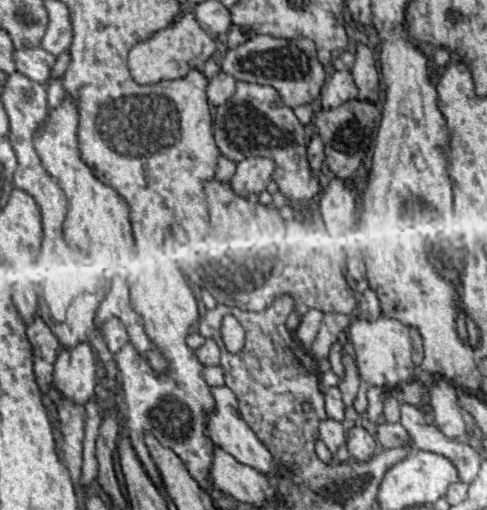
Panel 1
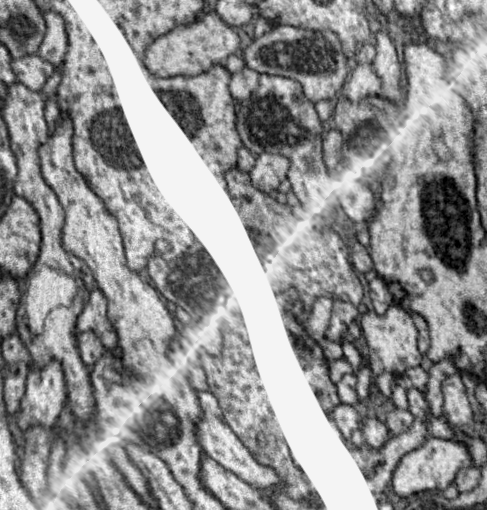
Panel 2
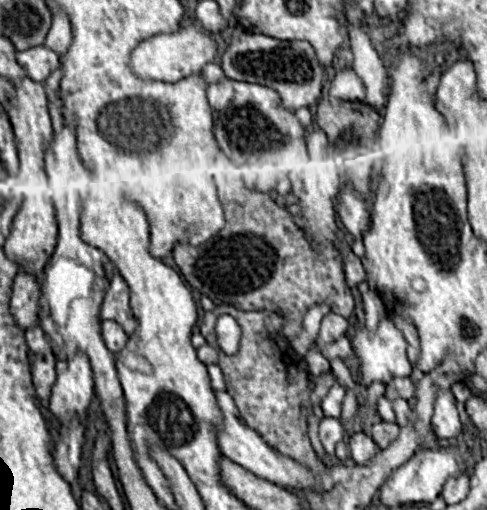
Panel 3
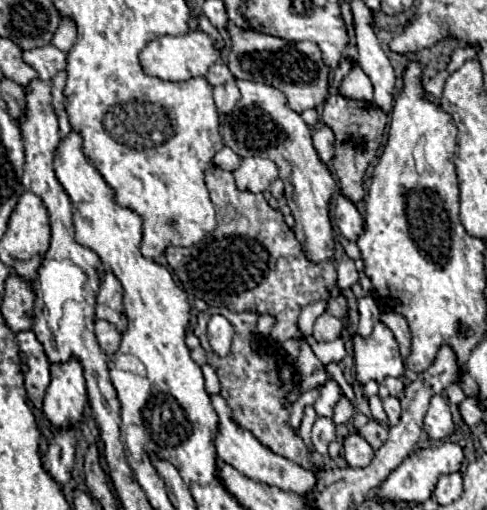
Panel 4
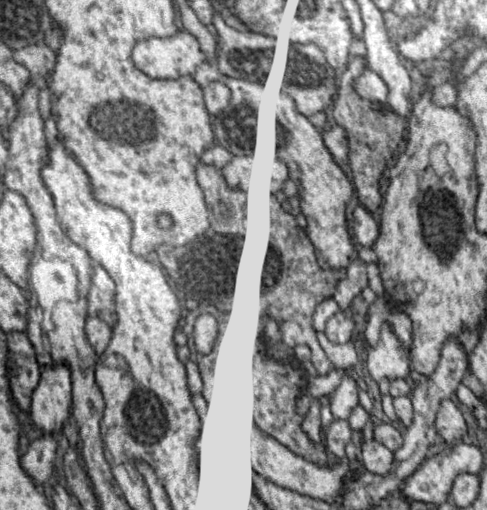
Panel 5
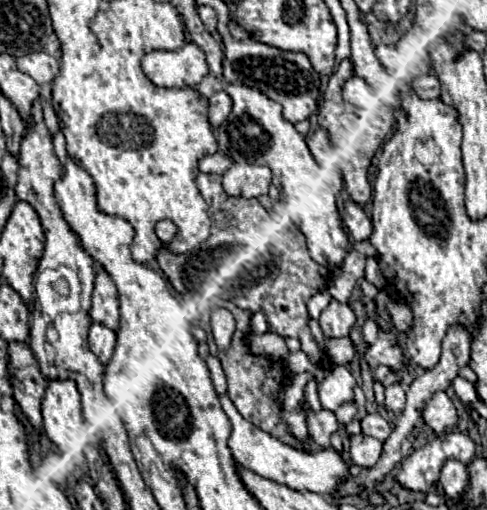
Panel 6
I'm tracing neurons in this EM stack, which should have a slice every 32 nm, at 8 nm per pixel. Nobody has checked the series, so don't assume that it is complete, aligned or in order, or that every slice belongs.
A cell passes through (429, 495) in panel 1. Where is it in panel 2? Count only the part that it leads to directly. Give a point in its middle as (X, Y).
(433, 467)

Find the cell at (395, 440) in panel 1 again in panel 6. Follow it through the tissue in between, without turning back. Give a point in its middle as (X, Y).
(374, 425)

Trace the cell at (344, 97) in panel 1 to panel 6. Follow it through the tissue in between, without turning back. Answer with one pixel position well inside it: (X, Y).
(359, 93)

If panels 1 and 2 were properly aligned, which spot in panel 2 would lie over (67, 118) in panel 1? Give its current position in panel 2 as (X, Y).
(64, 126)

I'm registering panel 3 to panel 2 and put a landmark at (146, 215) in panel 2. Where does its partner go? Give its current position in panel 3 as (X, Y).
(177, 197)

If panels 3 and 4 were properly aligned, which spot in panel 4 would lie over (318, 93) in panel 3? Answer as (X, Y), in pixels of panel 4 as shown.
(325, 93)

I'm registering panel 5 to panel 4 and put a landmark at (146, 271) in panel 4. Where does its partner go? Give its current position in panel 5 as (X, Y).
(138, 270)

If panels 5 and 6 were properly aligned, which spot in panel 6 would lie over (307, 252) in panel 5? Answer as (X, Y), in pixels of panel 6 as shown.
(299, 243)

